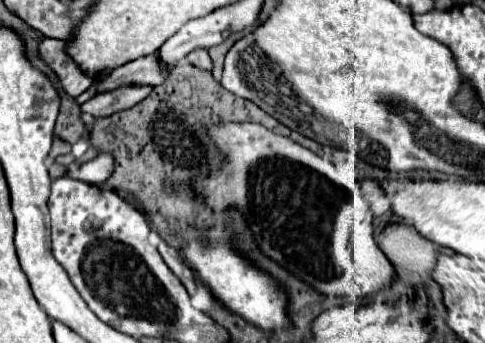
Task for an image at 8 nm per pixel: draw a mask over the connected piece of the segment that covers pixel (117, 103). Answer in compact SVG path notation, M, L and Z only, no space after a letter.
M120 87L118 91L102 93L90 101L86 101L80 107L80 113L90 115L94 119L110 117L118 111L126 111L126 109L138 105L142 99L146 99L150 95L150 91L152 91L152 87Z

